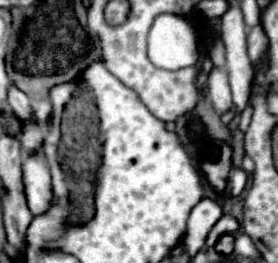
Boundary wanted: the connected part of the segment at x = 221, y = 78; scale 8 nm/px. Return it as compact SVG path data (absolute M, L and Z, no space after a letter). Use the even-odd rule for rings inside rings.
M217 66L211 68L207 76L207 98L219 112L227 112L233 106L229 78L227 78L225 68L217 68Z

